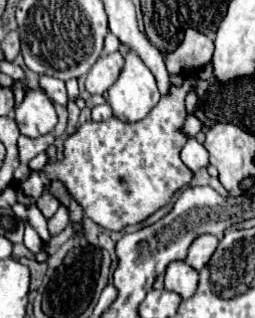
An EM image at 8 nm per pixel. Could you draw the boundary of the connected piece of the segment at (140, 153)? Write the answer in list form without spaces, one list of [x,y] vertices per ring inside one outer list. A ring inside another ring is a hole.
[[[184,78],[180,86],[170,84],[170,92],[160,98],[160,102],[154,106],[148,118],[144,118],[144,122],[124,124],[112,116],[104,122],[90,120],[80,124],[74,134],[66,136],[62,160],[56,162],[52,168],[44,168],[44,174],[48,176],[48,180],[62,182],[68,188],[70,196],[82,206],[84,214],[108,230],[120,232],[126,226],[144,222],[156,210],[170,204],[174,192],[188,186],[194,178],[194,172],[180,160],[180,150],[188,142],[188,136],[182,132],[184,120],[188,118],[184,100],[188,90],[192,88],[196,88],[196,78]]]

